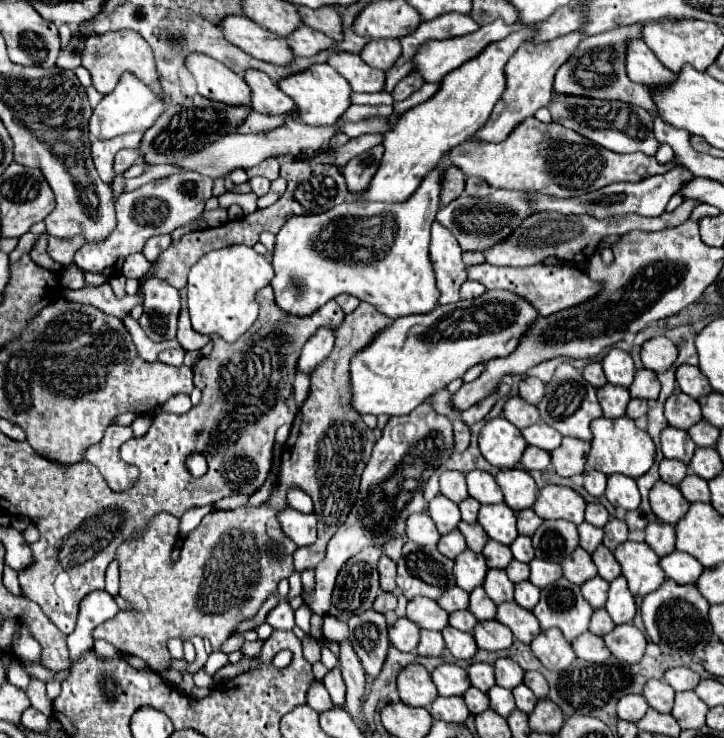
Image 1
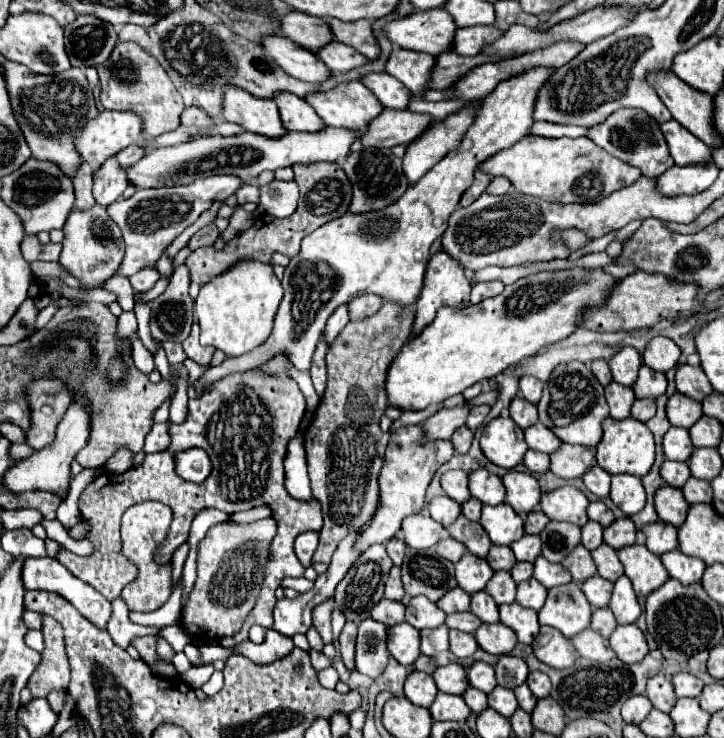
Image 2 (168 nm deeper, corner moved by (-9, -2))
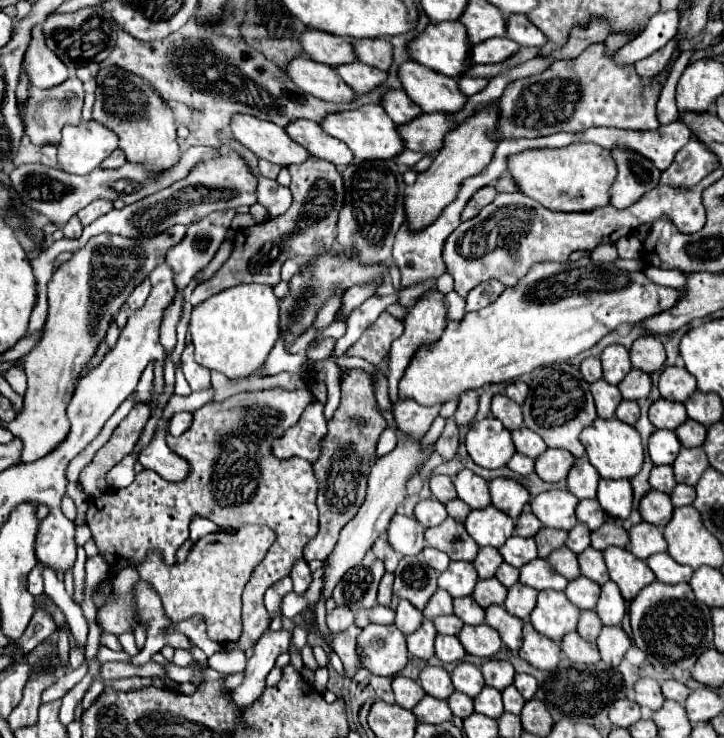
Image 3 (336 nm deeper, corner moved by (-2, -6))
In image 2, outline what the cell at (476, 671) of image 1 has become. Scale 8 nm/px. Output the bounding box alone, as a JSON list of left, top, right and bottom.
[469,661,497,693]

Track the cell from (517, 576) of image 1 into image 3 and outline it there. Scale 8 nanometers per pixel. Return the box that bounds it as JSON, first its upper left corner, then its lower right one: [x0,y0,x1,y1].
[496,563,520,587]

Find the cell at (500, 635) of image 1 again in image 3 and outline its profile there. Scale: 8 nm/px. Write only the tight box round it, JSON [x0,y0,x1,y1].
[458,623,502,659]

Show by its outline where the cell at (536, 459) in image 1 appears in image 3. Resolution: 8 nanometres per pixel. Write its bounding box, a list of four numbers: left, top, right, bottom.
[508,453,534,475]

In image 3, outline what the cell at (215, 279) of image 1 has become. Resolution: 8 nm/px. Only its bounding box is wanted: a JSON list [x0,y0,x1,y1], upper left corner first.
[190,283,278,379]

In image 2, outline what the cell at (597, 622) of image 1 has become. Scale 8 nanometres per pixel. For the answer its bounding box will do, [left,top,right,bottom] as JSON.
[591,607,617,637]

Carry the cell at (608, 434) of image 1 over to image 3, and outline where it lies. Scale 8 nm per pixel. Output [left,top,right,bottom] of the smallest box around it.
[580,419,644,479]

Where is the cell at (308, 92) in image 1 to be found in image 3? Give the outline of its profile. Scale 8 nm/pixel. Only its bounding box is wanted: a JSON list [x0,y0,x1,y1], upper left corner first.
[320,103,404,159]

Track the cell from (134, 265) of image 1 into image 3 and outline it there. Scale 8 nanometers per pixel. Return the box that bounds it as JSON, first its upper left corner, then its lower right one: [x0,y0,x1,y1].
[128,279,150,311]

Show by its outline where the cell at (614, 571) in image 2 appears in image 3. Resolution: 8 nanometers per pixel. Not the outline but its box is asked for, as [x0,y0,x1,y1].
[578,547,610,585]

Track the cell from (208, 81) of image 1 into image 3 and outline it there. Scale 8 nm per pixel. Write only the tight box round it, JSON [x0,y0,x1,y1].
[230,113,308,167]

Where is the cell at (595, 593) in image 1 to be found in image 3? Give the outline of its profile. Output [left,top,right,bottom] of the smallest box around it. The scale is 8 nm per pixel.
[564,577,600,609]

